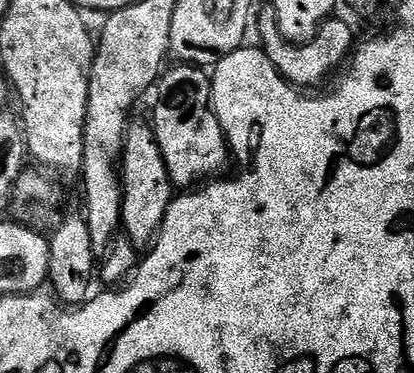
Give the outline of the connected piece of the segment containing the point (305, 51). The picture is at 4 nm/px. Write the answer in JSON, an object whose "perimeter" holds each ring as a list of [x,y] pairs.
{"perimeter":[[[335,20],[324,21],[315,32],[315,38],[302,43],[285,41],[282,33],[279,32],[278,24],[270,23],[271,25],[267,25],[263,29],[261,48],[267,54],[267,58],[271,60],[273,68],[288,83],[304,91],[314,90],[311,89],[314,85],[321,84],[335,68],[338,70],[350,58],[357,45],[354,31],[345,22]]]}

